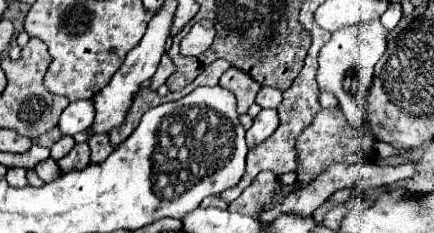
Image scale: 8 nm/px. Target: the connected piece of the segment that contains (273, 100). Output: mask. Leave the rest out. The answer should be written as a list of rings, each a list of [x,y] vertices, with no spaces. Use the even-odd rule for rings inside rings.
[[[261,87],[261,91],[257,93],[257,99],[255,103],[261,105],[261,107],[267,107],[267,109],[277,109],[279,103],[281,103],[281,91],[279,89],[273,89],[273,87]]]

